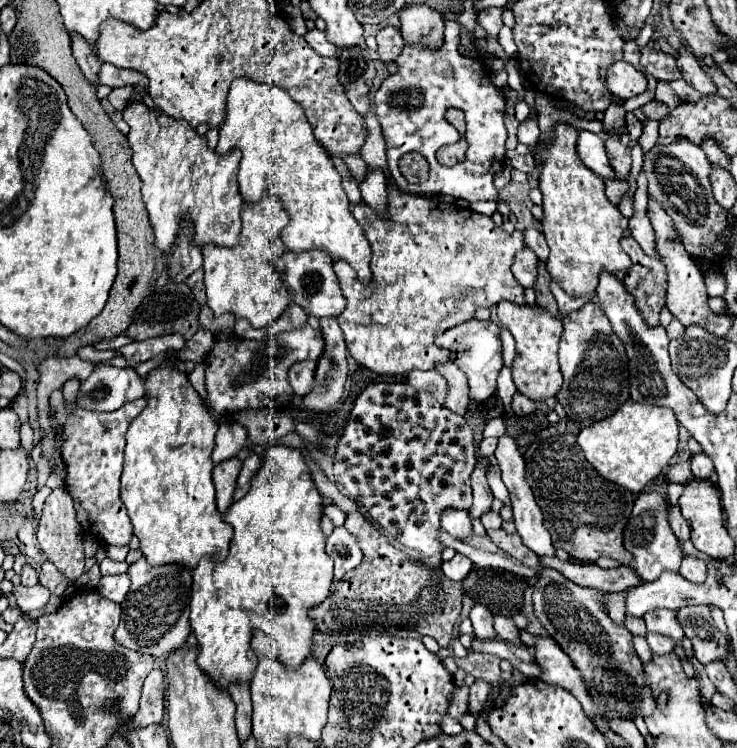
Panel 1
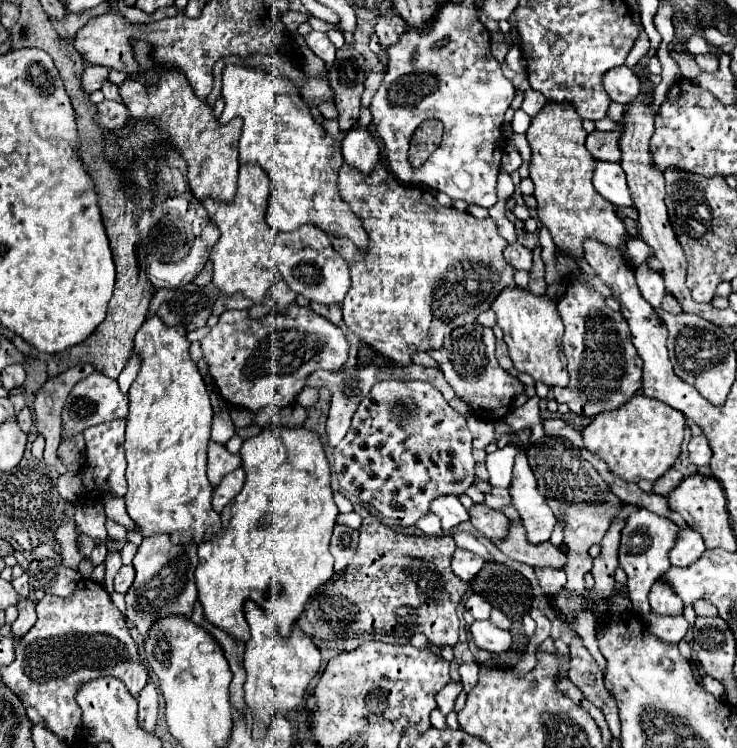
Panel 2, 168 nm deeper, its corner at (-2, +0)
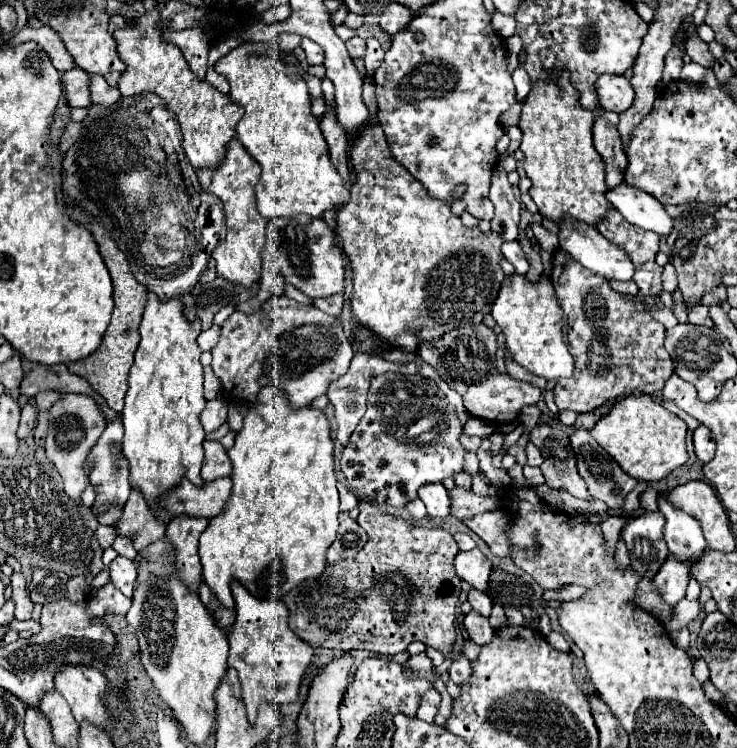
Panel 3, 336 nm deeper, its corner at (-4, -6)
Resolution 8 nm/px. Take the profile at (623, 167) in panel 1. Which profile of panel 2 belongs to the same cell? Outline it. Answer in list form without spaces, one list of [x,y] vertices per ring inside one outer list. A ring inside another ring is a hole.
[[[592,131],[586,139],[586,149],[594,159],[618,163],[620,161],[620,131]]]

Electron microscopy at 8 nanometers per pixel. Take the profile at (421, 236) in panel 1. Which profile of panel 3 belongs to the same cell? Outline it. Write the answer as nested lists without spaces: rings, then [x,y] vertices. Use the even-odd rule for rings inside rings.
[[[380,125],[374,127],[366,127],[358,133],[356,143],[352,145],[352,155],[350,155],[350,165],[356,173],[356,181],[352,183],[350,191],[352,191],[352,199],[340,207],[338,211],[338,229],[336,235],[342,241],[342,251],[350,263],[352,269],[352,295],[350,295],[350,307],[352,307],[352,321],[358,323],[360,327],[372,331],[376,337],[384,339],[386,343],[390,343],[394,349],[404,351],[404,353],[416,353],[418,351],[418,343],[420,341],[436,341],[442,339],[444,333],[448,333],[450,329],[462,327],[466,325],[480,325],[482,317],[486,313],[490,313],[498,291],[504,283],[504,271],[500,267],[500,245],[502,239],[500,235],[496,235],[496,231],[490,233],[482,233],[478,227],[464,227],[460,223],[460,217],[450,213],[450,207],[446,203],[440,203],[438,199],[432,199],[428,195],[428,191],[424,191],[424,187],[420,187],[420,183],[416,183],[416,179],[412,179],[412,175],[408,175],[408,171],[404,171],[404,167],[400,163],[396,163],[396,159],[392,157],[392,153],[388,151],[388,143],[384,139],[384,133],[380,131]]]

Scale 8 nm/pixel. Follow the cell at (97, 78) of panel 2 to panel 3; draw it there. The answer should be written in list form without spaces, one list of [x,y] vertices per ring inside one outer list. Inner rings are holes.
[[[74,67],[66,71],[62,75],[62,85],[66,87],[66,97],[68,97],[70,107],[90,107],[92,105],[90,75],[84,69]]]

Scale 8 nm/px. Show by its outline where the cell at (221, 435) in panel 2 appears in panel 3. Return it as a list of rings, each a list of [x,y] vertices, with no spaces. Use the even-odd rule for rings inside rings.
[[[212,399],[206,403],[202,415],[200,415],[200,421],[206,429],[206,433],[214,433],[220,425],[226,423],[226,417],[228,417],[228,407],[222,399]]]

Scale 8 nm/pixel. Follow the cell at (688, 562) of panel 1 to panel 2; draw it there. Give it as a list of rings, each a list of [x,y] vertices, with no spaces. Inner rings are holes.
[[[690,525],[678,527],[678,537],[674,549],[670,549],[670,563],[672,567],[688,567],[704,553],[704,541],[702,535],[692,529]]]

